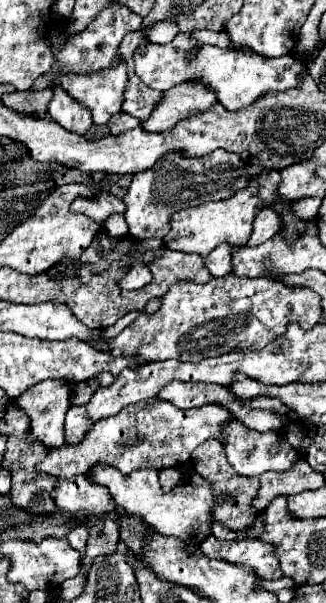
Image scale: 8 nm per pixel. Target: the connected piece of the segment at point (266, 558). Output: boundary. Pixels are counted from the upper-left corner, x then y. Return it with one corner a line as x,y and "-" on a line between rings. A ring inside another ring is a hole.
212,534
200,542
200,550
208,558
220,558
224,562
242,564
256,572
256,576
264,580
276,580
282,576
280,564
274,556
274,548
262,540
236,540
236,542
222,542
216,540

